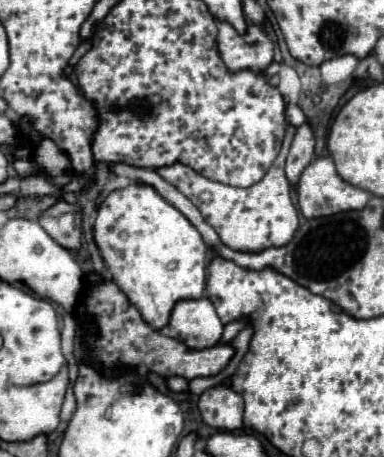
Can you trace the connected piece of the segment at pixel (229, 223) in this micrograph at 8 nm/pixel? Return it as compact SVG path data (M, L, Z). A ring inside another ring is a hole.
M287 127L279 157L275 159L267 175L259 183L247 189L211 181L181 163L175 163L171 167L161 167L157 169L157 173L167 183L175 185L201 211L203 219L217 231L217 235L221 237L225 245L237 251L247 251L247 253L259 253L269 247L283 247L293 239L299 227L299 215L291 201L291 185L285 179L285 157L287 157L293 137L295 137L295 129Z

